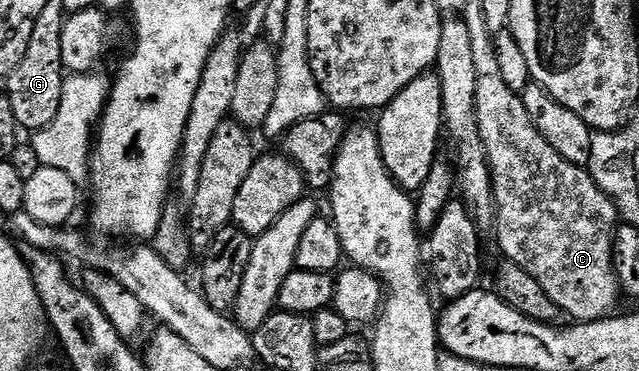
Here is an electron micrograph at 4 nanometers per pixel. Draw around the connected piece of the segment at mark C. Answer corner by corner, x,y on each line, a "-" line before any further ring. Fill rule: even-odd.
468,17
466,19
467,25
469,26
469,38
470,38
470,46
471,52
473,52
473,60
475,62
475,116
478,118
478,132
481,134
481,138
483,139
483,145
485,146
485,150
487,151
487,163
491,165
491,186
495,190
495,211
493,213
494,223
499,223
499,248
504,252
506,259
510,261
510,263
515,264
519,267
523,272
526,272
527,275
531,276
534,280
538,282
541,286
541,290
545,290
545,294
555,303
556,309
560,313
568,312
572,317
570,318
575,322
582,322
584,324
588,324
589,322
593,322
594,320
606,320
608,316
612,315
616,311
615,303
618,302
619,296
621,297
621,289
619,286
619,279
615,277
615,230
617,225
620,223
621,217
619,217
619,212
615,207
617,207
616,201
610,200
608,196
606,196
603,191
597,186
597,182
591,176
590,171
586,167
580,166
578,164
570,164
565,158
561,158
561,154
557,154
557,150
553,150
553,146
549,146
549,142
545,139
537,129
535,129
535,124
531,121
531,115
529,114
529,110
523,104
523,98
520,93
514,92
510,90
510,88
506,85
505,80
501,77
500,67
497,66
496,62
496,52
495,52
495,44
493,34
488,30
487,24
483,18
477,18
477,20
472,17

